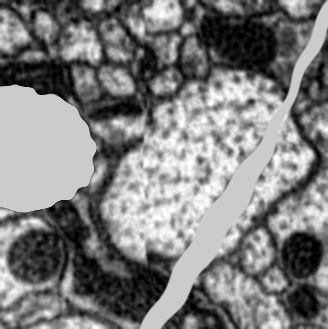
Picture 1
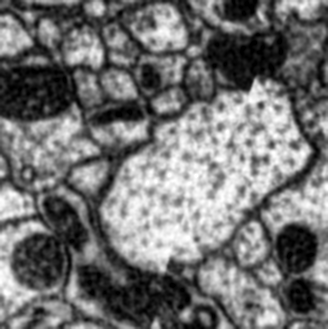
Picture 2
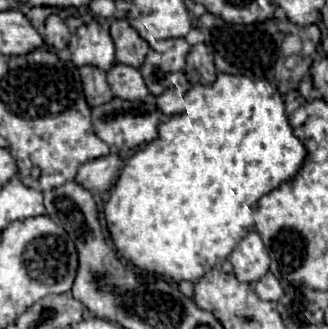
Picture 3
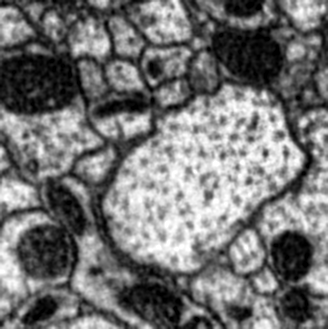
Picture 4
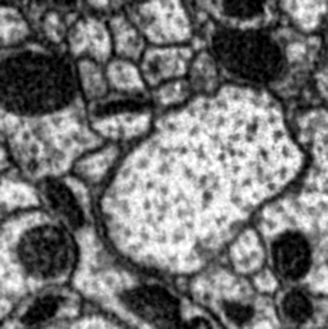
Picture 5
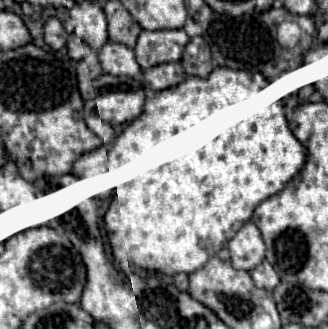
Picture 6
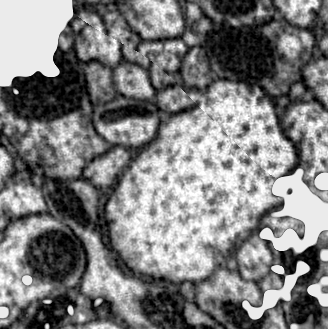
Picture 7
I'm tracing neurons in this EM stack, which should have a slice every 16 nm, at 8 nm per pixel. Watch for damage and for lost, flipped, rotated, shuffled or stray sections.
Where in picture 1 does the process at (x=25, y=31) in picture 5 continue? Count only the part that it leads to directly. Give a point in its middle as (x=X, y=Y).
(x=4, y=34)

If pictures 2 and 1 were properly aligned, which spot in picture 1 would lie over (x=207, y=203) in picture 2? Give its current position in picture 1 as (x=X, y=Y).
(x=193, y=198)

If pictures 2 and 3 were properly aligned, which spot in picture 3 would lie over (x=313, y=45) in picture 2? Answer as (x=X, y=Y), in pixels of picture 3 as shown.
(x=306, y=47)

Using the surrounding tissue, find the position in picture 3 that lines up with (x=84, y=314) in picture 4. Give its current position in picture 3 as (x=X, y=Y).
(x=87, y=320)

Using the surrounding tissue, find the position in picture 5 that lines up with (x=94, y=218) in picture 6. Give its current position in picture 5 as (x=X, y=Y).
(x=87, y=202)

